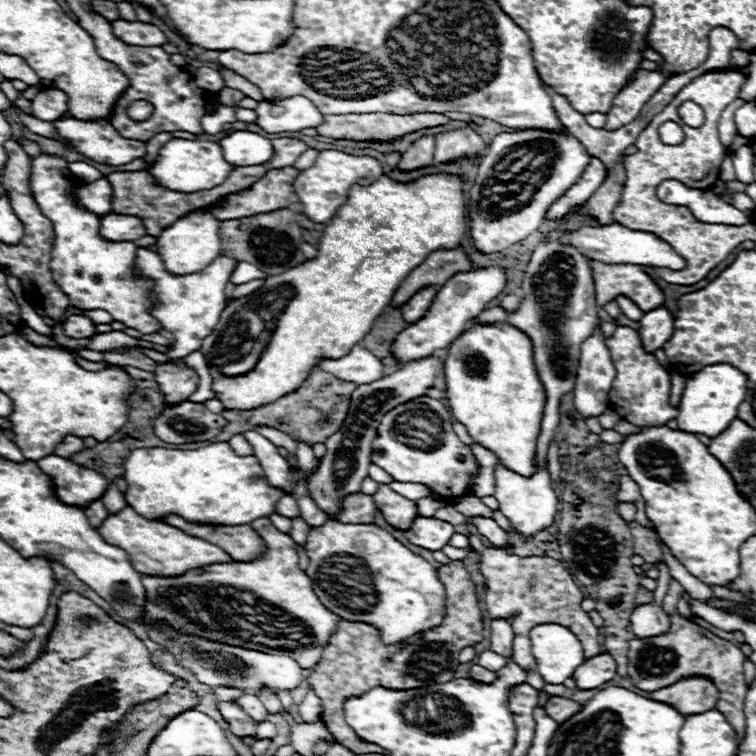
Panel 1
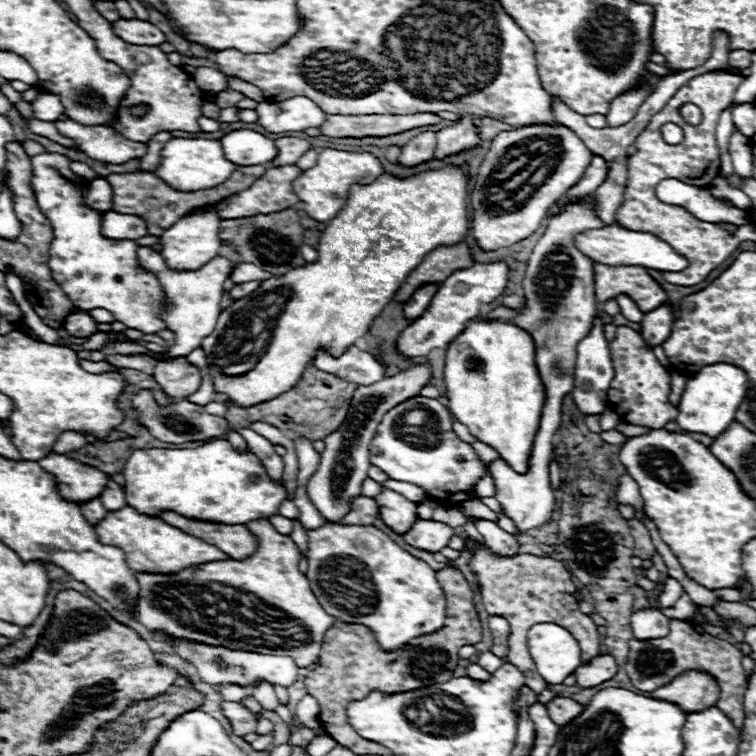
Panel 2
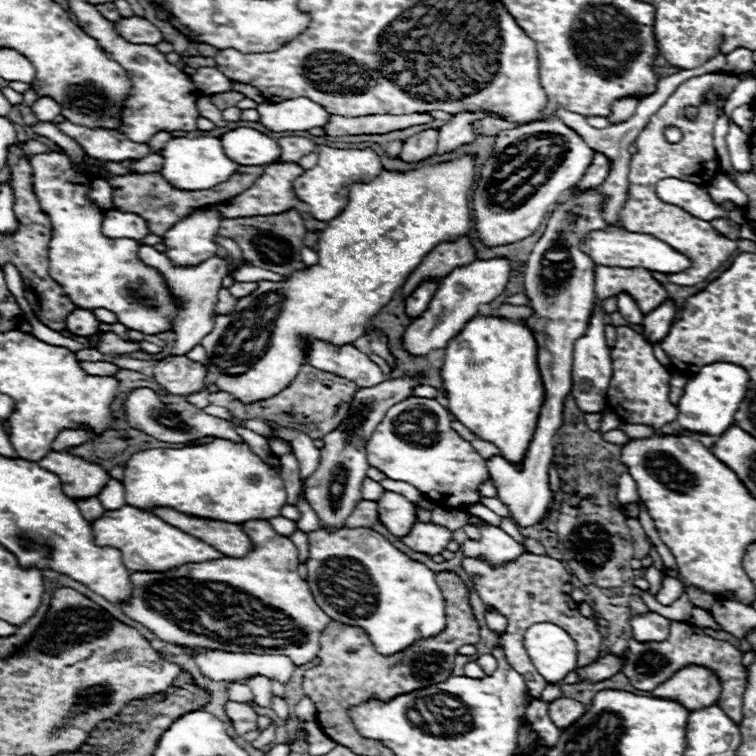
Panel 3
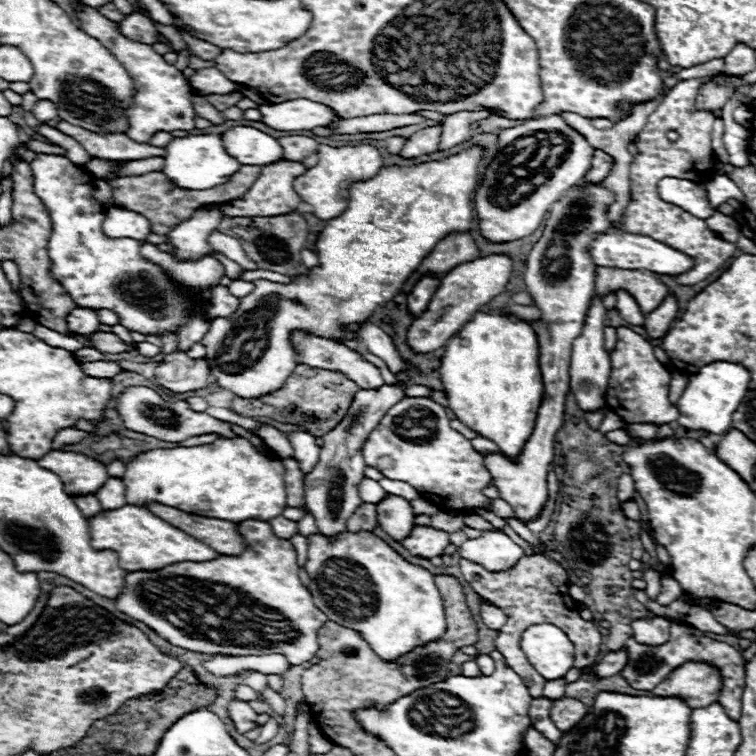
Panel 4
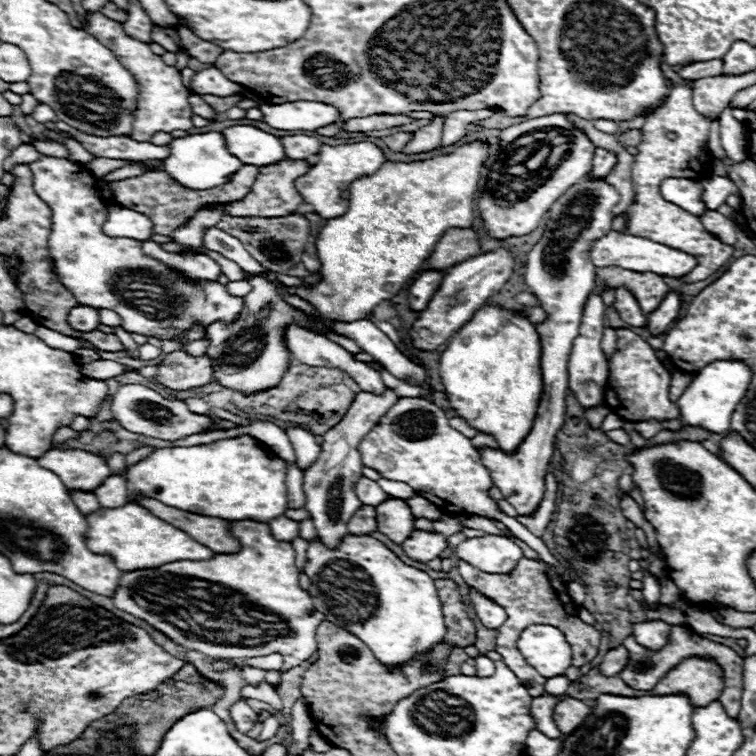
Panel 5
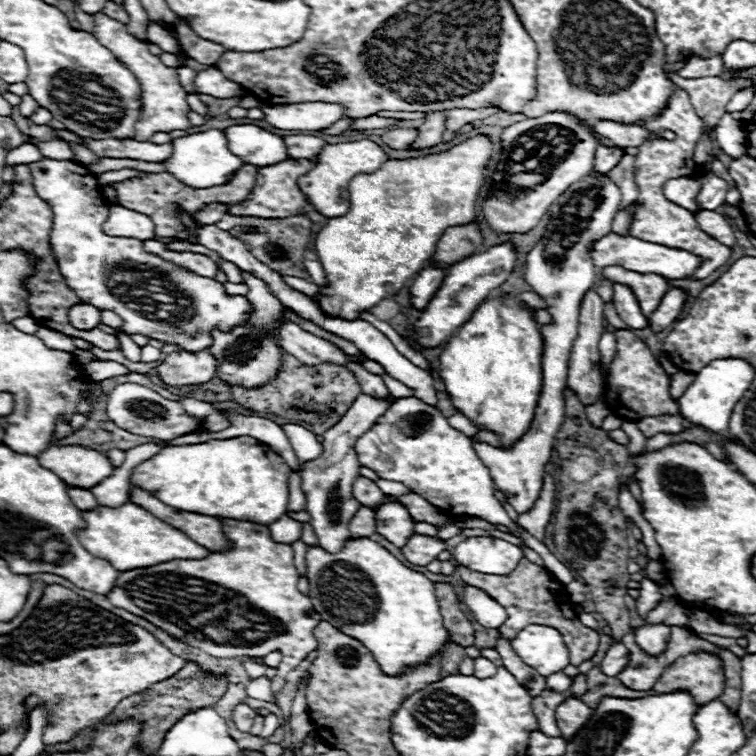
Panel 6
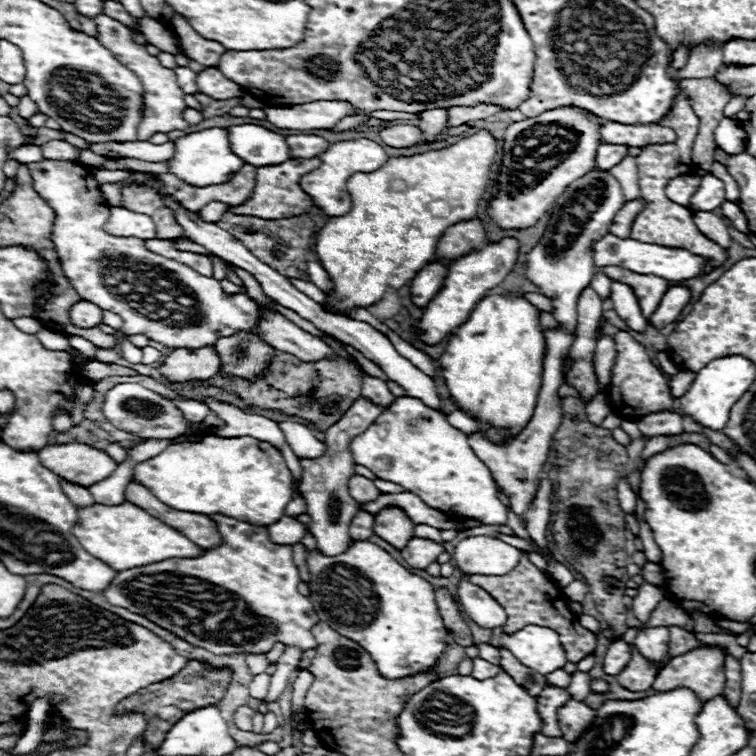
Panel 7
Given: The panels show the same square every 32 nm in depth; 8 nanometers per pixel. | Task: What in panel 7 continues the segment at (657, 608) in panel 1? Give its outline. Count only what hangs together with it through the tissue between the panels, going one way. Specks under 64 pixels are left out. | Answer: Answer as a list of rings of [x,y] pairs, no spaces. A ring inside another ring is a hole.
[[[658,626],[658,628],[642,628],[640,634],[634,640],[634,646],[638,652],[652,664],[660,664],[660,668],[668,662],[668,628]]]

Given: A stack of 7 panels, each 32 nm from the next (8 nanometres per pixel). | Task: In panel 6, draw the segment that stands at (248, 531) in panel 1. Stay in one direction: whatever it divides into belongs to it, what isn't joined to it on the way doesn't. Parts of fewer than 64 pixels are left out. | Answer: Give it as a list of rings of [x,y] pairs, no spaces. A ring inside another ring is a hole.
[[[130,486],[128,492],[128,500],[144,506],[152,516],[164,520],[166,524],[178,528],[180,532],[186,532],[186,536],[190,540],[196,540],[200,546],[208,548],[208,550],[220,550],[220,548],[228,548],[228,540],[222,534],[222,526],[216,518],[212,516],[204,516],[204,514],[194,514],[194,512],[182,512],[182,510],[174,510],[166,504],[162,504],[160,500],[156,500],[150,492]]]

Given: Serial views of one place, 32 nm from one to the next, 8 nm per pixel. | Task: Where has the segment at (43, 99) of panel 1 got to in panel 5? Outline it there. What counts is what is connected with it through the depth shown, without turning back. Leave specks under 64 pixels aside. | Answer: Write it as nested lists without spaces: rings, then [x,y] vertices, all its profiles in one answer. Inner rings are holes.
[[[38,104],[38,106],[34,108],[34,112],[32,112],[32,118],[34,118],[36,122],[40,122],[40,124],[48,124],[48,122],[52,122],[52,120],[56,118],[56,114],[52,112],[52,108],[48,108],[48,106],[44,106],[44,104]]]

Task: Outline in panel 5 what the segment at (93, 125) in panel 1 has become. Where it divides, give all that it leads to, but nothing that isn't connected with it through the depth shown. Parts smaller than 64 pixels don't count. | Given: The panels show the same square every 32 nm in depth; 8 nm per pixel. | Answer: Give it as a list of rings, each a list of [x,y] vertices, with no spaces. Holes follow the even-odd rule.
[[[54,122],[56,130],[70,132],[74,138],[94,156],[98,158],[114,158],[114,160],[164,160],[170,154],[170,146],[154,146],[150,142],[136,142],[128,136],[110,136],[110,138],[98,138],[98,136],[86,136],[76,132],[64,122]]]

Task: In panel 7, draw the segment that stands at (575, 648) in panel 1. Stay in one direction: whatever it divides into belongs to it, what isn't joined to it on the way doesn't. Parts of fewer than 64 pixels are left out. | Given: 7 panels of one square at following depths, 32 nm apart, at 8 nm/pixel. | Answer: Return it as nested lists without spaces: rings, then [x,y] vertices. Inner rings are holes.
[[[528,624],[514,634],[494,628],[490,644],[496,648],[508,648],[512,654],[516,654],[516,660],[542,676],[566,664],[566,654],[558,642],[558,634],[550,628]]]

